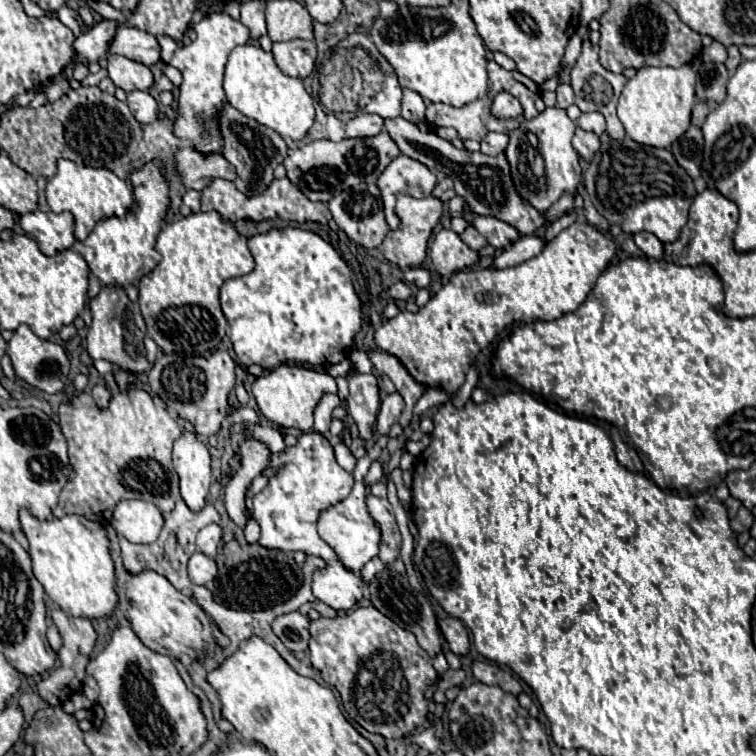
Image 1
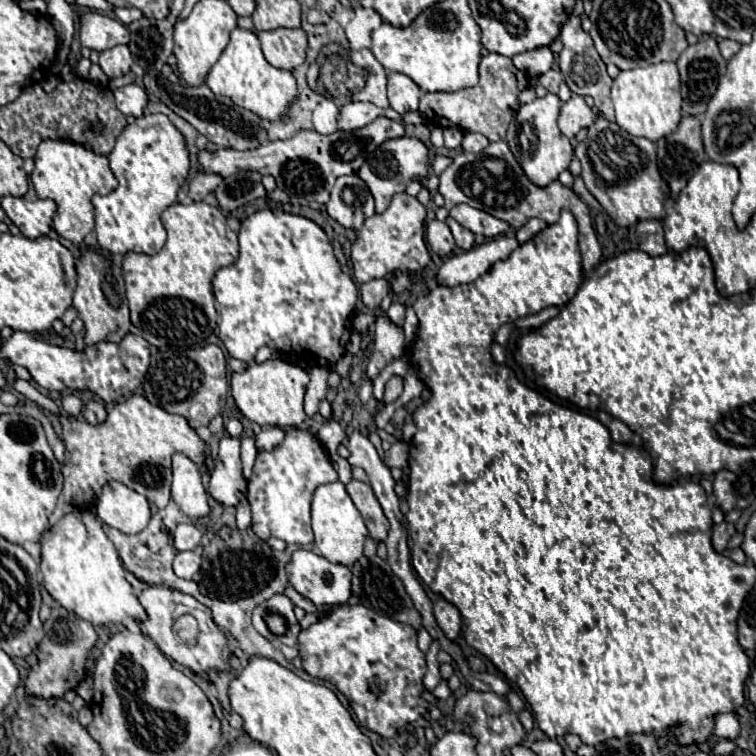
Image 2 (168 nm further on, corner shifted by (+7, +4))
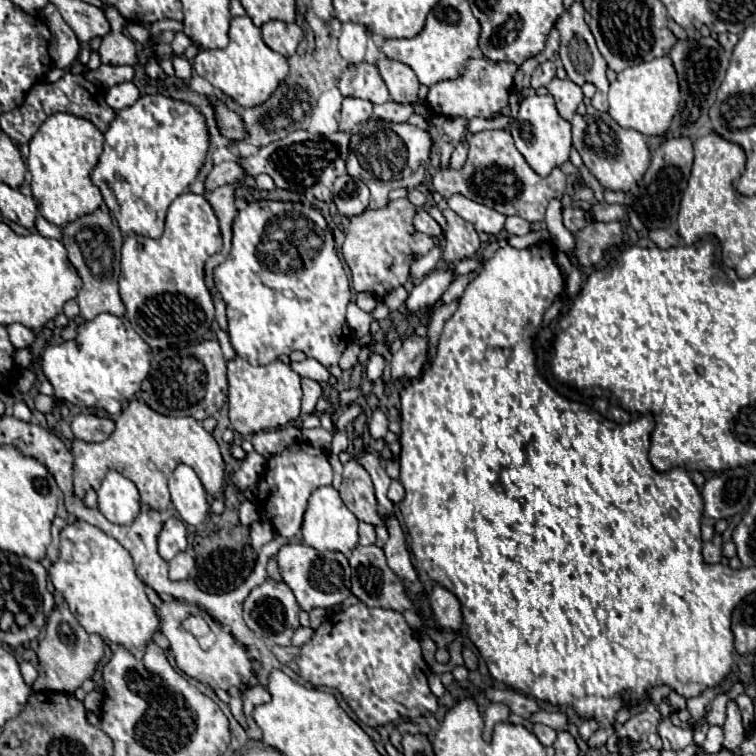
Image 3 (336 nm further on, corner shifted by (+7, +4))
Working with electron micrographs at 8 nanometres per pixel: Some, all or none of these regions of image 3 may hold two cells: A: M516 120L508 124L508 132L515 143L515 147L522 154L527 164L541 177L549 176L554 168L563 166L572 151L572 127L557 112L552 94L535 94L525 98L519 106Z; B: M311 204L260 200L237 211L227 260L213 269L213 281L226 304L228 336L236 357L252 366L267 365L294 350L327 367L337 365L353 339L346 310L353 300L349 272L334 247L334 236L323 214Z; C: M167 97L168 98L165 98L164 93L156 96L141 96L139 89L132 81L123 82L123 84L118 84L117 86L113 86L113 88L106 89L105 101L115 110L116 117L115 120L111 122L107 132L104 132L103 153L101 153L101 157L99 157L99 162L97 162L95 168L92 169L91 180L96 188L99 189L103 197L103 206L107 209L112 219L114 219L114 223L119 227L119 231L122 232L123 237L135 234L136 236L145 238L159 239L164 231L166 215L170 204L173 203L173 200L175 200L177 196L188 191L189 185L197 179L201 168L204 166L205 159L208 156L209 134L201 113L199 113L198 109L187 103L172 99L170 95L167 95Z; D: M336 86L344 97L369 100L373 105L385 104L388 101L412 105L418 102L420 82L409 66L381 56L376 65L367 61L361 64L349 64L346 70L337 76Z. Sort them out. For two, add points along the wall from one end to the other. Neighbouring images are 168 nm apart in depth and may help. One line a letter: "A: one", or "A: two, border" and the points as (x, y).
A: one
B: one
C: two, border (140, 95), (132, 104), (115, 112)
D: two, border (376, 64), (384, 82), (390, 100)

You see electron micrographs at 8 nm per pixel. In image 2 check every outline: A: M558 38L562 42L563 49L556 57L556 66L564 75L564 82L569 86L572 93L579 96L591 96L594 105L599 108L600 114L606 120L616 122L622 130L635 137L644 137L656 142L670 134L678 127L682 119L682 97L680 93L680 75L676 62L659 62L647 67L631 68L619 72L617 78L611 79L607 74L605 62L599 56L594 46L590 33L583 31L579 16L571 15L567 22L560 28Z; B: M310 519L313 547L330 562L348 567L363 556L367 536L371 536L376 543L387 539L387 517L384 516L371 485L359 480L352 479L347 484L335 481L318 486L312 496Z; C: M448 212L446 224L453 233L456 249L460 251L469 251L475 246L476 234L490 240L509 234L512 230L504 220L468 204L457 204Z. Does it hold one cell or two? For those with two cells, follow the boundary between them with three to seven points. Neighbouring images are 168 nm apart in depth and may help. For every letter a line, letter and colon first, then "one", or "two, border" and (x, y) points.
A: two, border (613, 80), (609, 90), (609, 97), (616, 121)
B: two, border (345, 484), (346, 494), (360, 514), (368, 535)
C: two, border (449, 215), (462, 225), (474, 235)

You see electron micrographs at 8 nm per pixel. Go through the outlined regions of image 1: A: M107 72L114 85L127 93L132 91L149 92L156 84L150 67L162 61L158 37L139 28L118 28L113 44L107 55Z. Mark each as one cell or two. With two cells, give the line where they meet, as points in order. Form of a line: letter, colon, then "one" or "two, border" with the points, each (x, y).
A: two, border (109, 54), (123, 55), (144, 63), (149, 67)

